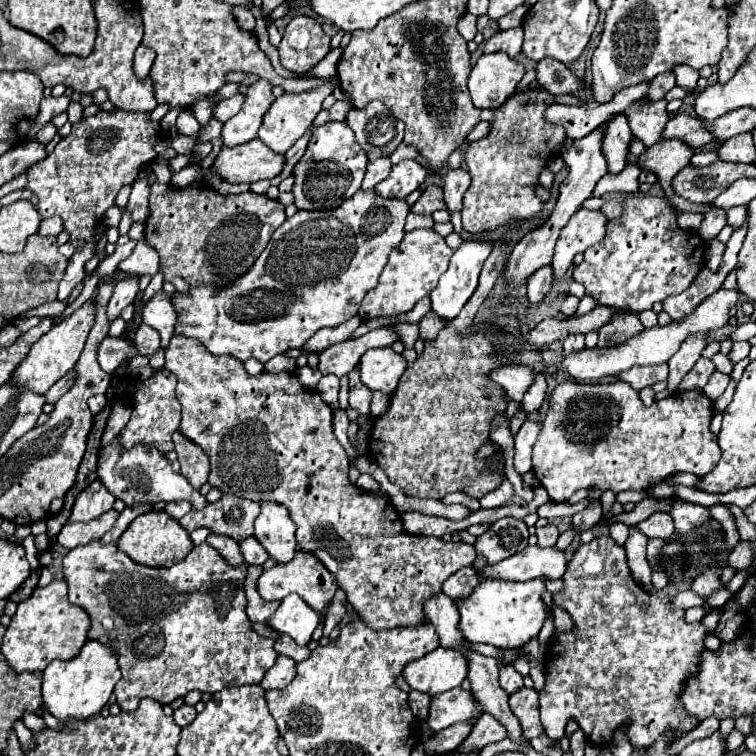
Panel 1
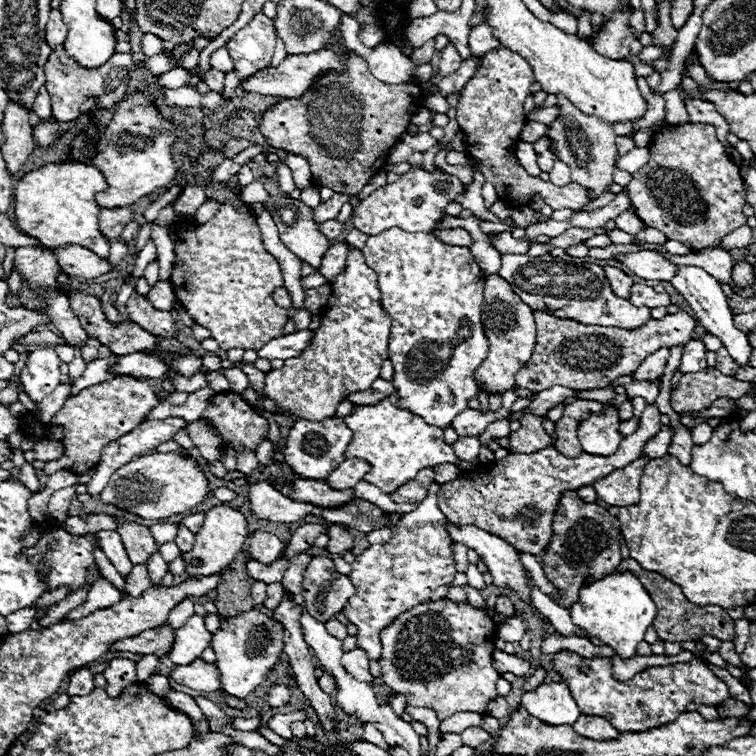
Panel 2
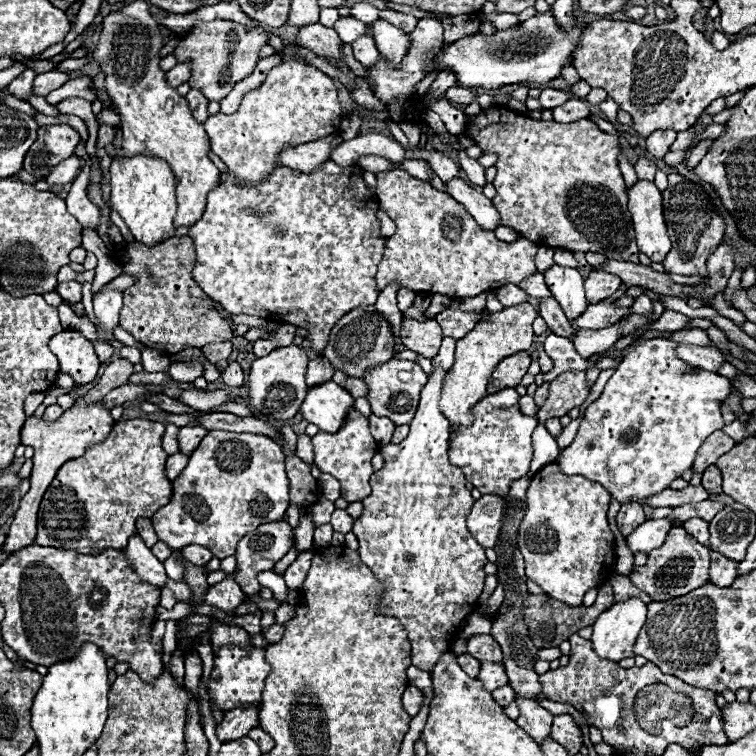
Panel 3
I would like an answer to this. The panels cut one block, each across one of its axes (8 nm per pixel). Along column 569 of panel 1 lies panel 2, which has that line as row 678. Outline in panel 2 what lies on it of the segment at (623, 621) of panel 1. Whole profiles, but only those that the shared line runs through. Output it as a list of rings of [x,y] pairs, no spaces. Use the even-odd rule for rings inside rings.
[[[576,652],[556,654],[552,668],[570,686],[570,692],[574,694],[574,700],[578,702],[582,714],[606,718],[618,732],[642,732],[660,728],[668,722],[674,722],[682,712],[686,712],[686,706],[690,702],[718,706],[730,698],[728,686],[698,660],[692,664],[650,666],[628,682],[618,682],[612,678],[612,664],[608,658],[586,660]]]

